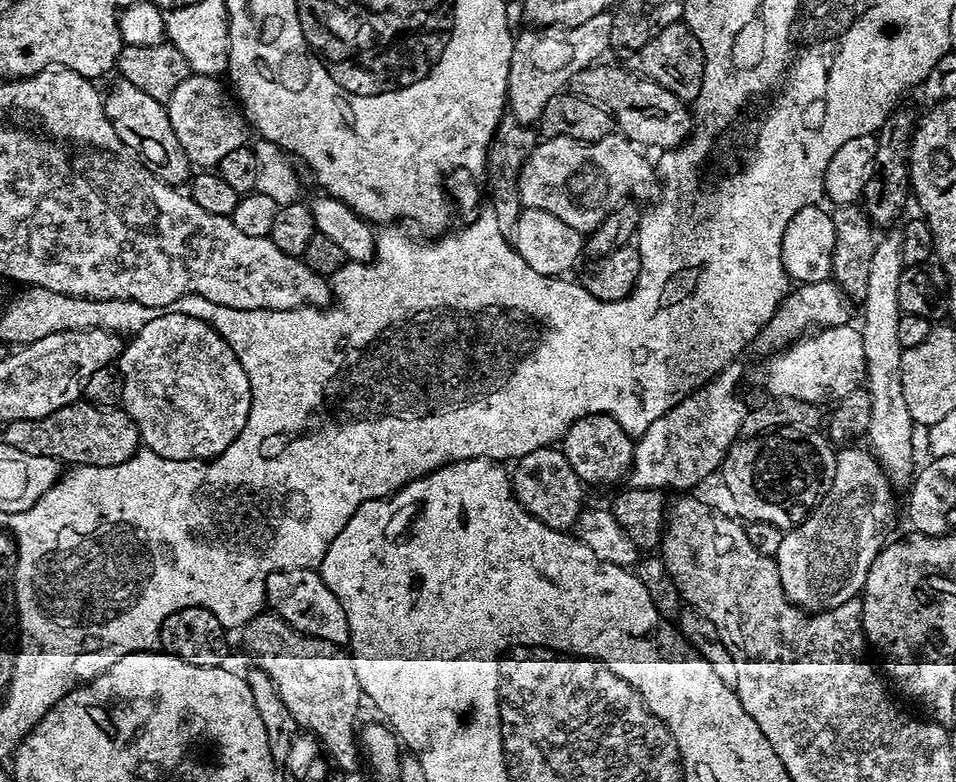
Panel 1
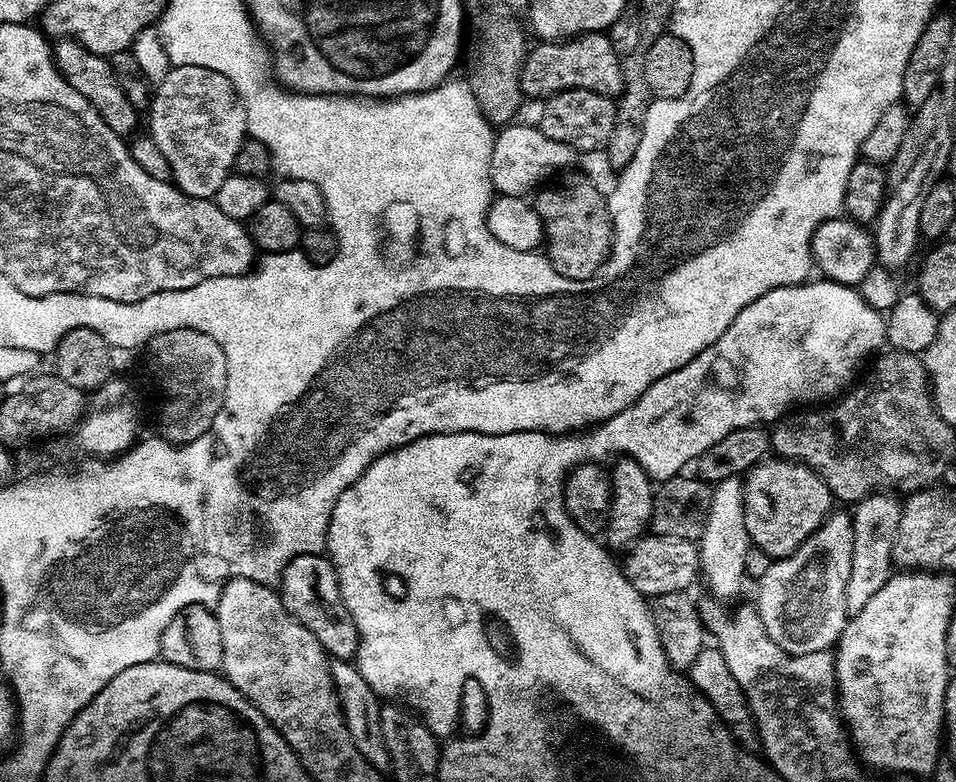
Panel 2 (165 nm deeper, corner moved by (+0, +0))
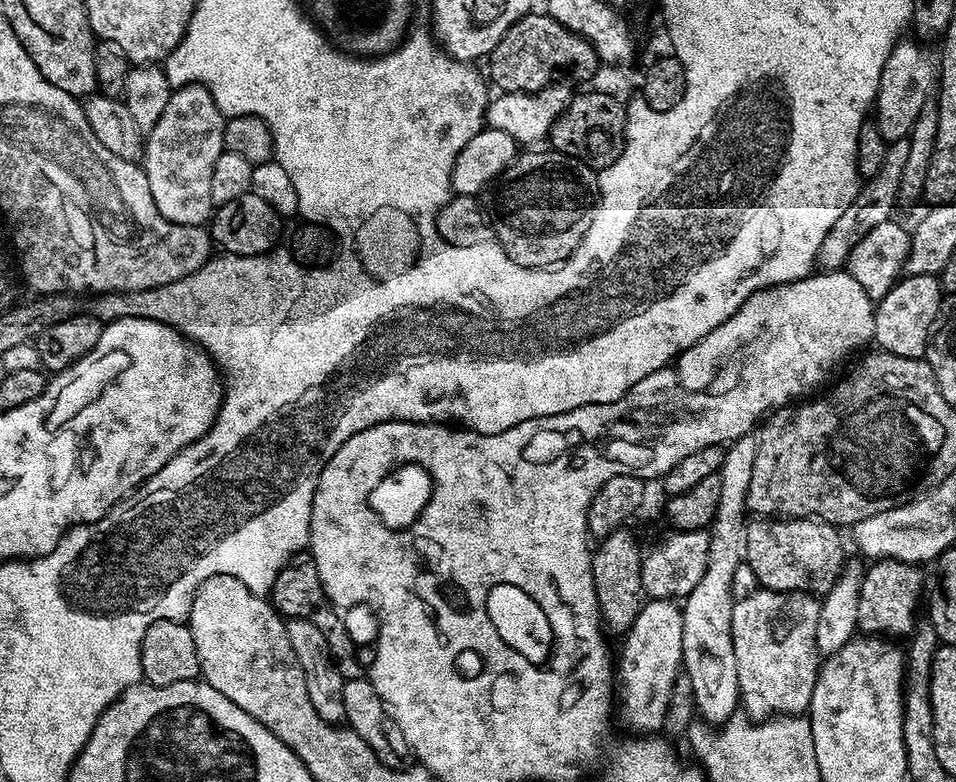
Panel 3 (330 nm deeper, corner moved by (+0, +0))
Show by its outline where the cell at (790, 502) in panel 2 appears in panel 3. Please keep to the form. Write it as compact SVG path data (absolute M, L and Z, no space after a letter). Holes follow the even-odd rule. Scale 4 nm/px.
M752 518L744 530L742 556L760 588L823 594L836 585L846 567L840 532L837 525L815 518Z

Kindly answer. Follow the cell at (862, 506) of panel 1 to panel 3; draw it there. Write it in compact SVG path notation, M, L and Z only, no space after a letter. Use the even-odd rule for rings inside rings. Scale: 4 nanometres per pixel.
M768 588L755 591L741 600L739 597L732 605L740 704L756 722L767 721L771 712L790 716L807 713L818 671L816 631L820 600L811 592L772 592Z

